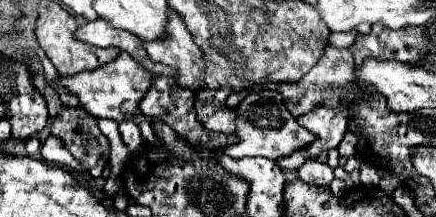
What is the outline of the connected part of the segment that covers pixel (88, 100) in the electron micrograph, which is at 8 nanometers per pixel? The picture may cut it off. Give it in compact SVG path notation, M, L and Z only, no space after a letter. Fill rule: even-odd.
M120 52L120 56L116 60L104 64L100 68L86 70L76 76L68 76L68 82L66 80L62 82L62 86L80 100L80 108L84 108L88 114L92 114L96 118L112 118L116 122L122 122L124 118L134 118L140 126L142 138L151 150L158 147L159 143L152 126L148 124L144 114L138 110L138 104L144 98L150 84L152 84L152 74L148 70L144 70L140 64L136 64L136 60L132 60L132 56L128 56L126 52Z

